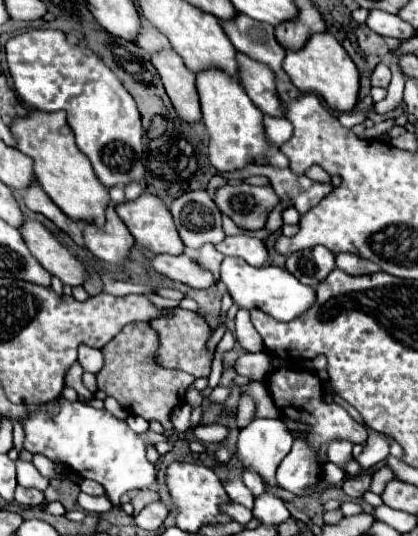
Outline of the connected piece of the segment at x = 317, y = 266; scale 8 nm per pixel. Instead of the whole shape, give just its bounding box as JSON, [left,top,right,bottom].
[285,245,335,287]

